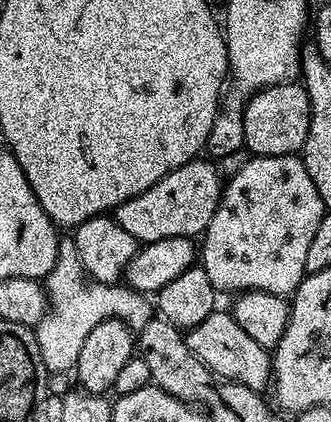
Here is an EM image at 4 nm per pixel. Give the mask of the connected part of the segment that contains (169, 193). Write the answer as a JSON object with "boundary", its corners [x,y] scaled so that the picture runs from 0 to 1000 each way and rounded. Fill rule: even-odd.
{"boundary":[[[598,372],[565,391],[505,410],[456,448],[402,472],[372,476],[347,493],[353,531],[417,578],[492,571],[505,562],[607,562],[616,559],[637,514],[668,474],[674,417],[628,374]]]}

